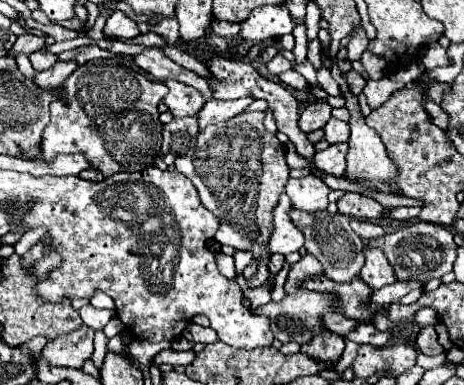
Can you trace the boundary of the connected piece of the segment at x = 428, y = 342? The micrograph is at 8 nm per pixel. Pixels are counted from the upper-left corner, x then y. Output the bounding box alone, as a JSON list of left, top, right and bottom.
[417,325,443,357]

